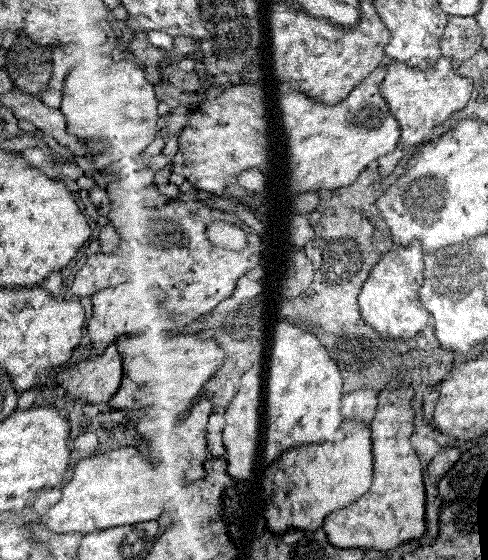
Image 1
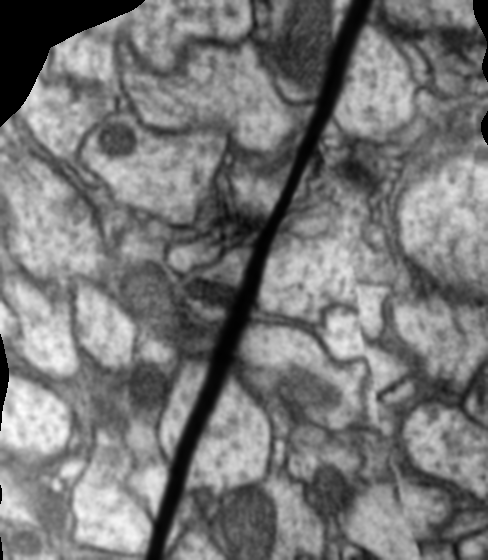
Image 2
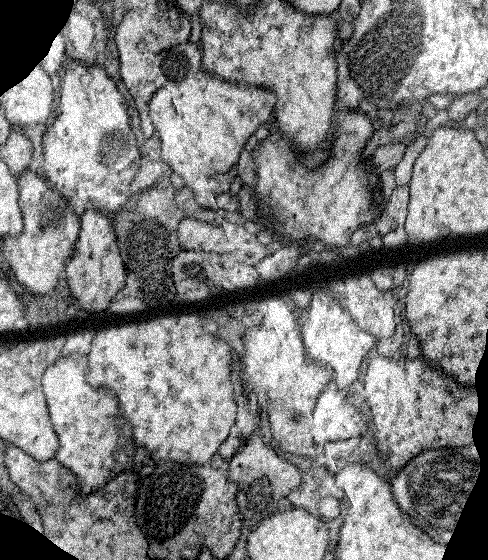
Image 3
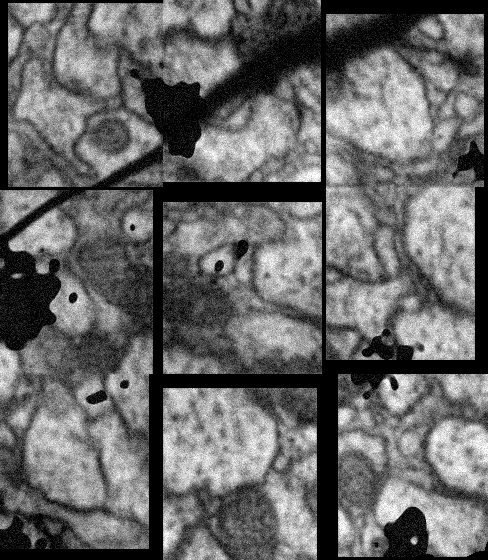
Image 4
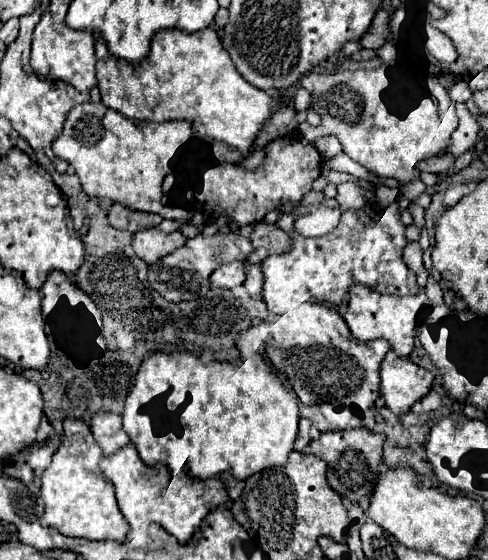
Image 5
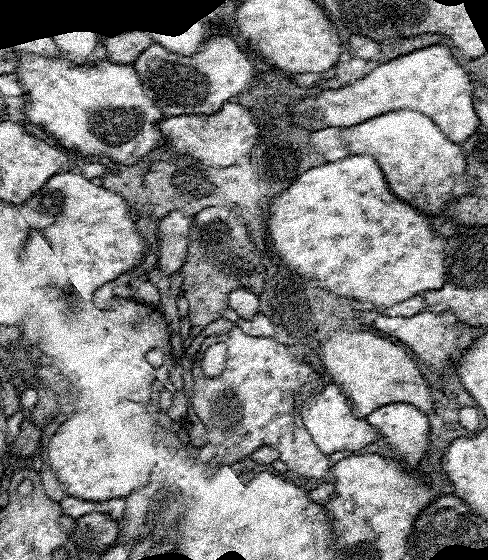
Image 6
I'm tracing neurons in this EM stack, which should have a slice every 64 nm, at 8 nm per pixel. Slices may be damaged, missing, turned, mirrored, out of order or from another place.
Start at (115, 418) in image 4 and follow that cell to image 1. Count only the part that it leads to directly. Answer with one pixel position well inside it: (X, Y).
(298, 490)

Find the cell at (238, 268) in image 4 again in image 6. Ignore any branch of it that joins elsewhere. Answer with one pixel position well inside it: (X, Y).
(260, 327)

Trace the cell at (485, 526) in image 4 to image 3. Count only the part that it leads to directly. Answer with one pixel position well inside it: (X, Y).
(289, 548)

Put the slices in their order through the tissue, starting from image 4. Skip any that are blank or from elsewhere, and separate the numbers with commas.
4, 5, 2, 3, 1, 6

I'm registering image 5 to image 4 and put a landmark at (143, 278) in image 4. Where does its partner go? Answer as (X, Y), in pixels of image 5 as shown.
(157, 303)

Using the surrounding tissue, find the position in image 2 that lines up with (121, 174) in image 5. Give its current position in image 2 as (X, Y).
(154, 188)

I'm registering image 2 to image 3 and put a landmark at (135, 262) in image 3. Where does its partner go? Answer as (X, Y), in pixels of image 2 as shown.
(140, 305)

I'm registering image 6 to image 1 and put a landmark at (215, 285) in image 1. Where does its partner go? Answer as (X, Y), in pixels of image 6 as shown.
(264, 352)

